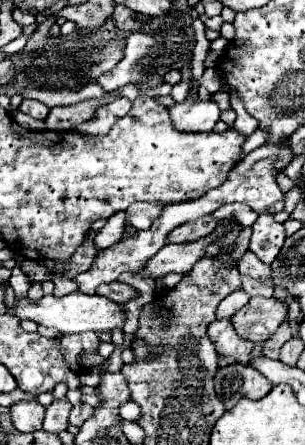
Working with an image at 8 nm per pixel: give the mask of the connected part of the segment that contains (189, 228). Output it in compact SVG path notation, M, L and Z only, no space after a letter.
M203 215L195 221L179 225L177 229L173 229L167 235L167 243L193 243L201 237L207 237L217 227L217 221L213 221L213 219L215 217L211 217L211 215Z

